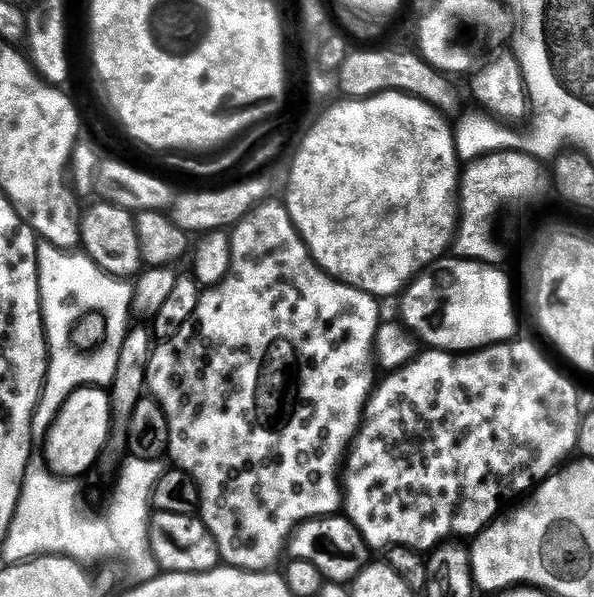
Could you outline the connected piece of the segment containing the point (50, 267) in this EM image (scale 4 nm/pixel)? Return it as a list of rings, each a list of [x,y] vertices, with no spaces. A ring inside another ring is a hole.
[[[41,240],[41,241],[38,241],[38,243],[37,243],[37,275],[38,275],[38,276],[39,276],[39,282],[38,282],[38,288],[39,288],[39,290],[40,290],[40,291],[41,291],[41,316],[42,316],[42,318],[44,318],[44,320],[45,320],[45,338],[46,338],[46,340],[47,340],[47,341],[48,341],[48,342],[49,342],[49,373],[48,373],[48,374],[46,374],[46,376],[45,376],[45,387],[44,387],[44,388],[42,388],[42,390],[41,390],[41,391],[40,391],[40,400],[39,400],[39,404],[38,404],[38,405],[37,405],[37,407],[36,407],[36,408],[35,408],[35,412],[34,412],[34,413],[33,413],[33,428],[34,428],[34,431],[37,431],[37,432],[45,432],[45,431],[48,431],[48,429],[49,429],[49,427],[50,427],[50,426],[52,426],[52,425],[53,425],[53,421],[54,421],[54,420],[55,420],[55,419],[57,419],[57,414],[58,414],[58,412],[60,412],[60,411],[61,411],[61,409],[62,409],[62,408],[63,408],[63,404],[64,404],[64,403],[65,403],[65,401],[66,401],[66,400],[67,400],[67,399],[69,399],[69,397],[71,397],[71,395],[72,395],[72,394],[74,394],[74,393],[75,393],[75,391],[76,391],[76,390],[80,390],[80,389],[82,389],[82,388],[109,388],[109,387],[110,387],[110,386],[111,386],[111,385],[112,385],[112,383],[113,383],[113,377],[114,377],[114,376],[115,376],[115,374],[116,374],[116,364],[117,364],[117,361],[118,361],[118,360],[119,360],[119,354],[120,354],[120,348],[121,348],[121,345],[122,345],[122,344],[123,344],[123,343],[124,343],[124,340],[125,340],[125,337],[126,337],[126,335],[127,335],[127,331],[128,331],[128,330],[129,330],[129,329],[130,329],[130,326],[131,326],[131,322],[129,322],[129,318],[130,318],[130,319],[131,319],[131,307],[132,307],[132,304],[133,304],[133,291],[134,291],[134,287],[133,287],[133,286],[132,286],[132,285],[130,285],[130,283],[129,283],[129,282],[128,282],[128,281],[125,281],[125,280],[122,280],[122,279],[120,279],[120,278],[117,278],[117,277],[115,277],[115,275],[113,275],[113,274],[108,274],[108,272],[106,272],[106,270],[104,270],[104,269],[103,269],[103,268],[99,268],[99,267],[98,267],[98,266],[96,266],[96,265],[95,265],[95,263],[93,263],[93,262],[92,262],[92,260],[91,260],[91,259],[89,259],[89,258],[88,258],[88,256],[82,256],[82,255],[81,255],[81,254],[80,254],[80,253],[78,253],[78,254],[79,254],[79,255],[77,255],[77,252],[66,252],[66,251],[63,251],[63,250],[60,250],[60,248],[58,248],[58,246],[53,246],[53,245],[52,245],[52,244],[51,244],[51,243],[50,243],[50,242],[46,242],[46,241],[44,241],[44,240]],[[80,321],[81,321],[81,322],[85,322],[85,321],[86,321],[86,322],[85,322],[85,324],[86,324],[86,326],[87,326],[87,327],[89,327],[89,328],[91,328],[91,327],[93,327],[93,326],[94,326],[94,324],[95,324],[95,326],[96,326],[96,328],[95,328],[95,330],[89,330],[89,331],[87,331],[87,332],[86,332],[86,334],[85,334],[85,330],[84,330],[84,328],[83,328],[83,327],[81,327],[81,326],[77,326],[77,324],[78,324],[78,323],[79,323],[79,322],[80,322]]]

